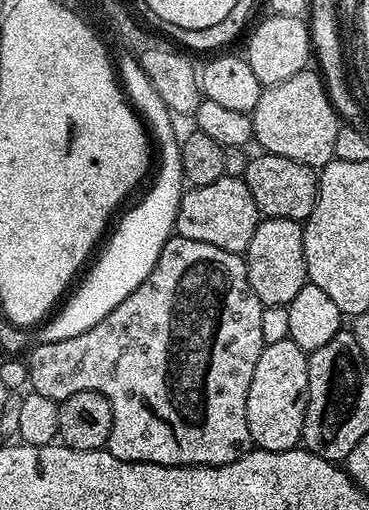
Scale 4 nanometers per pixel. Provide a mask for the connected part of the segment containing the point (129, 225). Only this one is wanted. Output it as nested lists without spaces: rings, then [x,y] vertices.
[[[139,60],[131,65],[126,63],[124,67],[131,75],[129,82],[133,88],[127,100],[142,114],[155,144],[156,141],[160,144],[160,170],[157,171],[156,182],[149,187],[148,194],[120,222],[115,222],[117,225],[116,230],[115,225],[111,230],[112,238],[110,233],[103,242],[104,250],[103,245],[99,250],[100,258],[98,253],[91,262],[92,270],[83,274],[84,282],[71,290],[72,298],[70,293],[67,300],[55,310],[54,315],[49,316],[35,330],[35,340],[39,343],[58,343],[62,339],[74,339],[74,335],[82,335],[82,331],[90,331],[94,323],[106,319],[106,315],[110,315],[110,311],[114,311],[114,307],[118,307],[118,303],[122,303],[122,299],[126,299],[126,295],[130,295],[130,291],[134,291],[134,287],[138,287],[138,283],[142,283],[142,279],[146,279],[150,271],[154,271],[154,263],[158,263],[158,255],[169,237],[173,236],[176,227],[176,216],[182,195],[186,192],[186,182],[180,158],[181,142],[178,137],[176,141],[176,129],[172,126],[174,117],[162,103],[158,91],[154,91],[154,83],[146,79],[146,71],[142,71]]]

